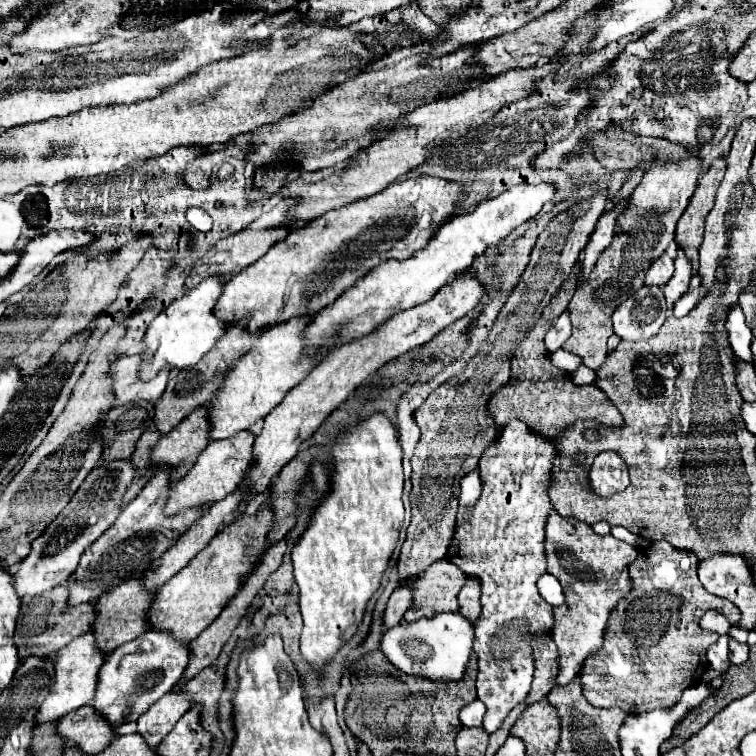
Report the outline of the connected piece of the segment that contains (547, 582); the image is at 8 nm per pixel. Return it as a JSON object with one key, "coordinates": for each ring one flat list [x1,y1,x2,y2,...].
{"coordinates":[[543,574,539,578,539,594,543,596,543,600,551,606,561,606,565,602,565,596,563,596,563,588,561,588,561,582,553,576,553,574]]}

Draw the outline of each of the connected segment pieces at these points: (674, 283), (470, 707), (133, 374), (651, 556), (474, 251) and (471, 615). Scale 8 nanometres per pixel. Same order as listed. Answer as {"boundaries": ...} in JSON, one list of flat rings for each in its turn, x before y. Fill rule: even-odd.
{"boundaries":[[[677,252,677,258,675,258,675,274,667,282,667,286,663,288,663,294,665,294,665,300,667,300,667,308,669,310,687,292,689,280,691,280,691,264,683,256,683,252]],[[476,698,473,702,462,708,459,719,463,726,469,726,469,728,471,726,481,726,485,712,485,705]],[[139,352,133,356,119,356,115,360,115,364,111,366,115,396,121,404,139,402,139,400,157,402,161,398,161,394,165,392,165,384,167,384,167,376,169,376,171,368,167,366,153,380,143,382,143,380,139,380,141,362,143,362,143,356]],[[661,540,661,542,655,542,651,546,647,546,645,550,641,550,639,554,639,560,635,560,635,564,631,564,631,578,633,578,633,590,631,594,627,594,615,608,615,612,611,612,611,624,607,626,607,636,605,636,605,642,603,642,603,650,599,650,595,656,591,656,591,660,587,660,587,664,583,664,581,672,579,672,579,680,581,680,581,686,583,686,583,696,595,706,595,708,623,708,623,712,627,714,643,714,643,712,649,712,649,710,657,710,657,708,667,708,671,704,675,704,675,700,681,698,683,690,687,690,691,684,697,684,701,674,707,670,707,656,701,654,701,648,705,650,705,646,701,644,701,628,699,628,699,618,703,616,703,612,707,608,715,608,719,610,721,614,725,614,729,618,731,624,735,624,739,618,741,618,741,610,735,608,735,604,731,604,729,600,723,600,723,598,717,598,717,596,711,596,699,582,697,578,697,556,689,550,679,550,679,548,673,548,669,542]],[[519,184,511,190,503,192,497,198,483,200,477,204,473,212,455,216,455,220,449,220,439,228,439,232,431,238,431,244,419,252,415,252,407,260,385,260,383,264,375,266,359,284,347,288,333,304,323,308,315,322,307,328,305,336,309,340,309,346,319,346,321,338,335,332,337,342,349,342,353,338,361,338,375,330,385,318,391,318,395,312,403,308,411,308,419,302,427,302,447,280,455,278,463,270,467,270,473,260,481,254,485,254,487,248,497,246,501,240,505,240,517,226,531,220,541,212,545,204,553,200,557,192,555,184]],[[469,578,459,592,459,606,461,606,461,614,471,622,479,620,481,614,479,598,481,598,481,582,477,578]]]}

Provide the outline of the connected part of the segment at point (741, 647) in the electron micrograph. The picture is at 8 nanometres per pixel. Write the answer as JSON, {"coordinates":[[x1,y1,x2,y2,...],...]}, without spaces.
{"coordinates":[[729,638,729,660,733,664,743,664,747,662,749,656,749,646,743,642,737,642,735,638]]}

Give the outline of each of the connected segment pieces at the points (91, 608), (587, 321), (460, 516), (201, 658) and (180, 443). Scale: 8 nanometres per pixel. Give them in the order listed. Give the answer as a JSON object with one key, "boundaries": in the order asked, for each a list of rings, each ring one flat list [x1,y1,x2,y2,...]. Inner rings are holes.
{"boundaries":[[[55,586,39,596,33,596,33,600,25,600,23,612,19,616,19,628,15,632,15,644,19,644,21,660,27,656,53,656,59,648,69,644,73,638,81,636,83,632,89,632,91,624,97,618,95,604,79,604,69,606,69,588,67,586]],[[691,156,681,164,655,164,639,182,631,194,631,212,619,216,619,228,615,228,615,240,611,248,603,252,591,280,577,288,567,310,571,312,573,334,563,346,569,352,581,356,583,364,591,370,599,370,607,358,607,338,613,334,611,314,617,306,629,300,639,288,643,288,649,266,667,250,673,242,675,224,685,212,689,198,697,188,699,156]],[[477,468,473,472,469,472,463,480,461,480,461,494,459,494,459,510,457,510,457,526,461,522,467,522,471,518,469,510,473,510,475,500,479,500,481,494,481,480,479,480,479,472]],[[285,538,285,540,279,540,279,542,275,542,275,544,271,544,269,550,267,550,267,556,263,556,263,562,259,562,259,568,255,568,255,570,249,574,249,578,247,578,245,584,241,586,241,590,237,592,237,596,223,608,223,612,217,616,217,620,211,622,211,626,207,626,207,630,203,630,203,632,195,638,195,642,191,642,191,664,189,664,189,668,185,668,183,678,193,678,199,670,211,666,211,662,219,656,223,644,229,640,231,632,237,628,239,620,245,616,245,612,247,612,251,600,253,600,253,598,257,596,257,592,265,586,267,578,283,564,283,554,285,554,285,550,287,550,287,538]],[[205,406,197,408,153,446,153,462,169,464,173,468,173,480,181,480,197,462,197,456,209,446,211,422,207,422,207,414,209,410]]]}

